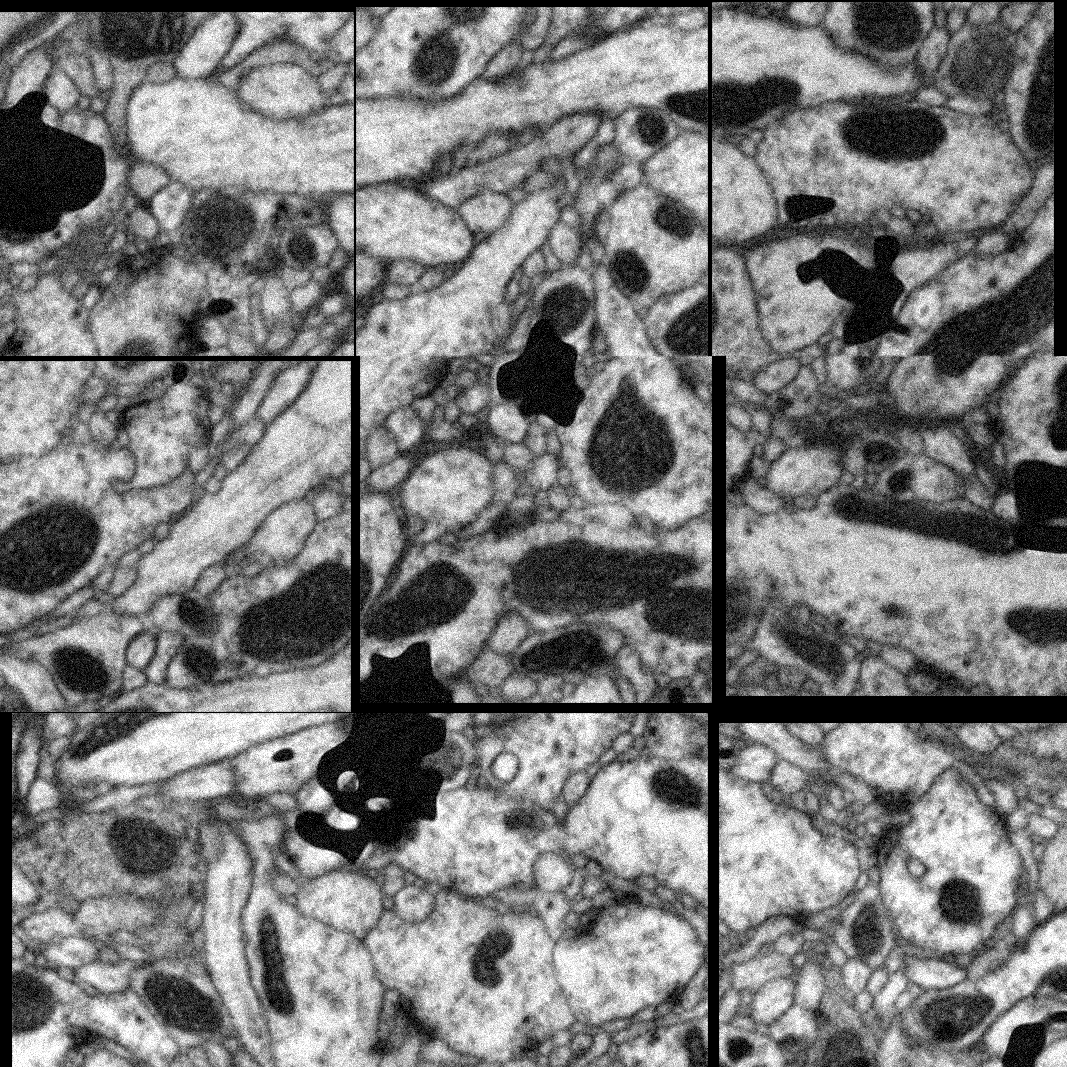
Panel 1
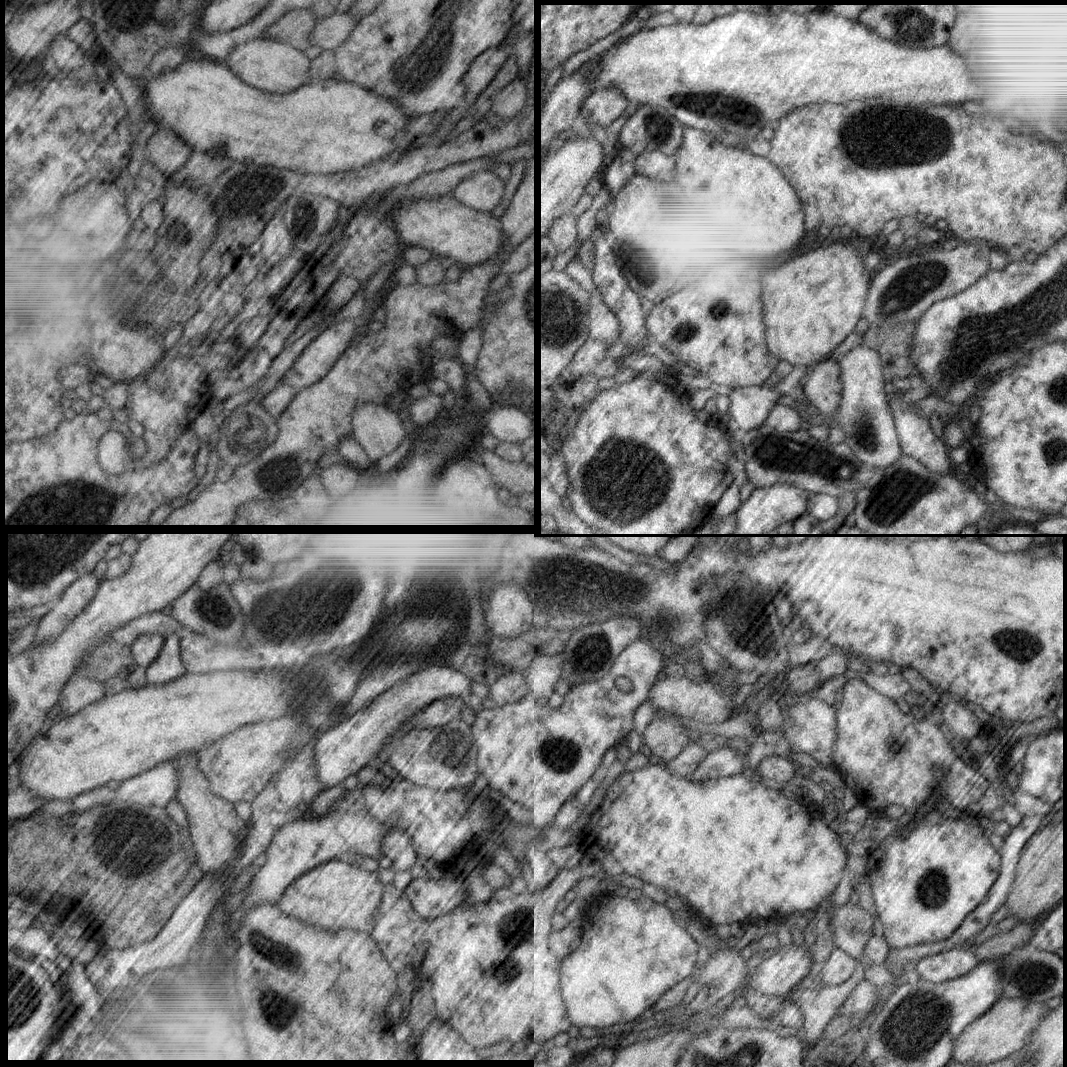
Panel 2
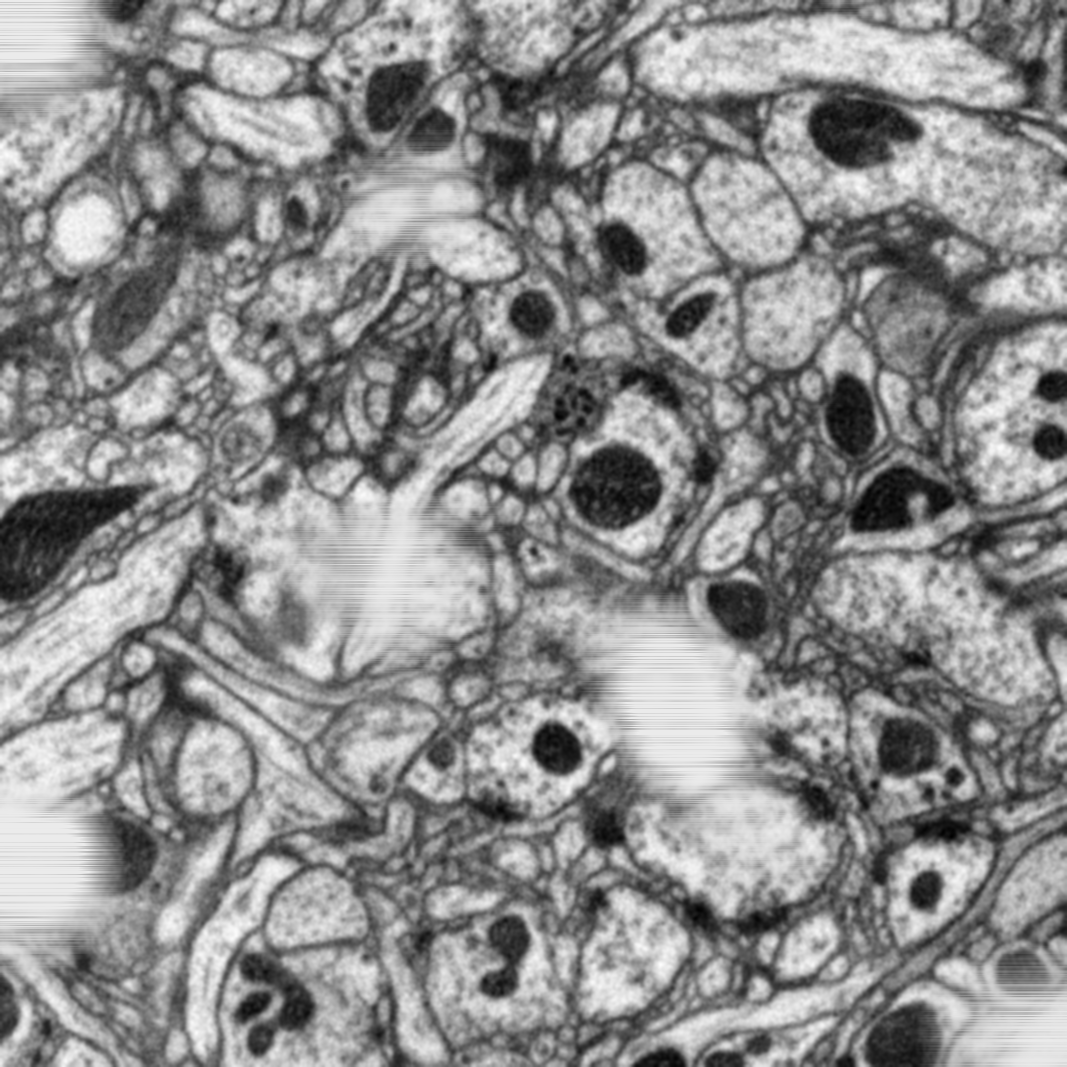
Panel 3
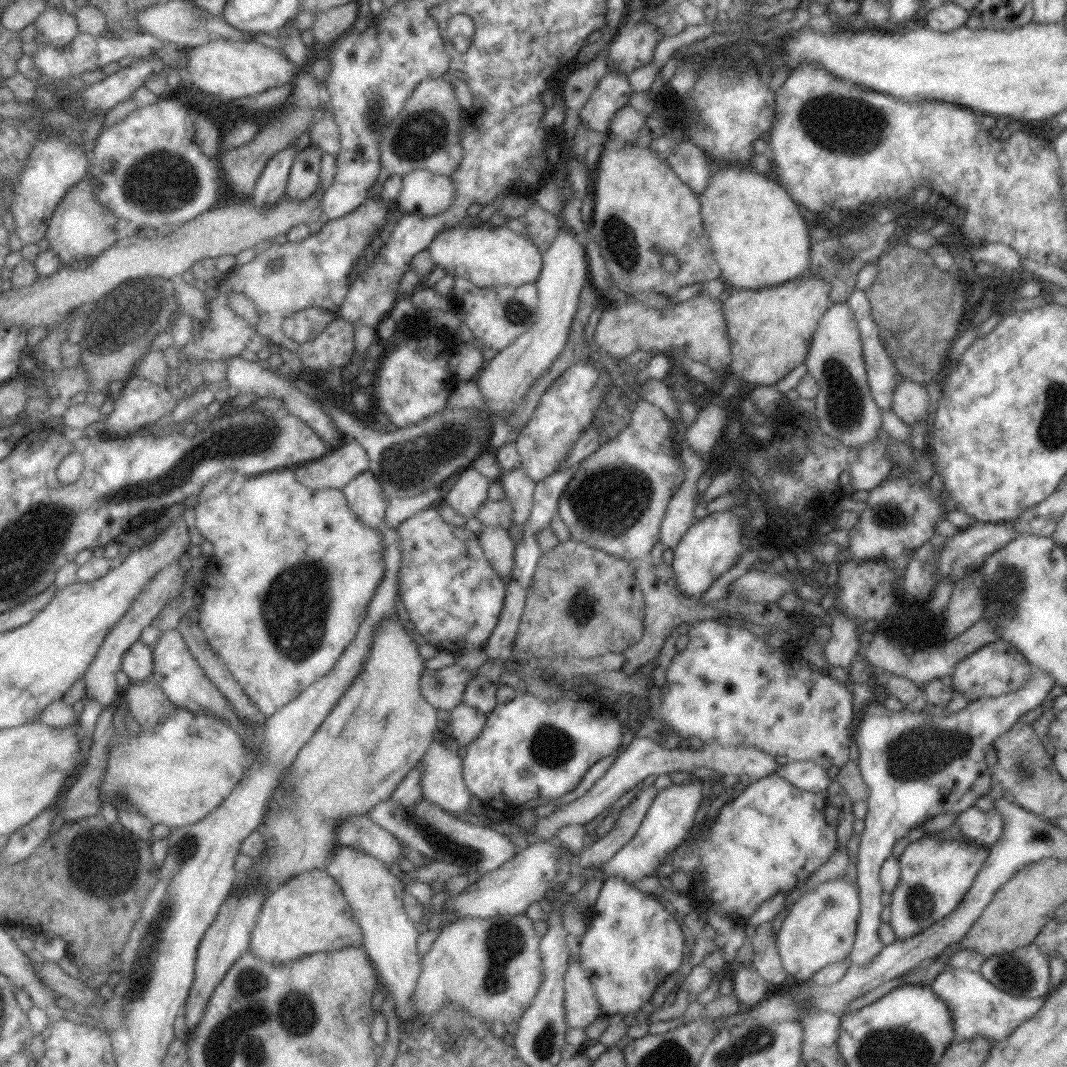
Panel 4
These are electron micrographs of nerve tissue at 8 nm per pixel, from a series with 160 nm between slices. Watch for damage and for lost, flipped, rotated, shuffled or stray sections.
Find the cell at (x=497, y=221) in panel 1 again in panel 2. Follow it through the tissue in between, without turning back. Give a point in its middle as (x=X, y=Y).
(x=482, y=191)

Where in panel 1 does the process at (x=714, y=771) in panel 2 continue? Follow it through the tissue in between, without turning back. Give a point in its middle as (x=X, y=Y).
(x=754, y=763)

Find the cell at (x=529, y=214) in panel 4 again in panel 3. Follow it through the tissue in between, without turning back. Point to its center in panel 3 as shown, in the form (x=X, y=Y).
(x=548, y=225)

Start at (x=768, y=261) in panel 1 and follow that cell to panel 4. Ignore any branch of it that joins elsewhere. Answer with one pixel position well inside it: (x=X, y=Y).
(x=769, y=332)

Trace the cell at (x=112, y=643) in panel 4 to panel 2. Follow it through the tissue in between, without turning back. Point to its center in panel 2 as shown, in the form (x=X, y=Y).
(x=80, y=692)

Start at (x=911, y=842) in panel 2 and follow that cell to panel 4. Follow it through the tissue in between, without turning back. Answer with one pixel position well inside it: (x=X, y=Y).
(x=935, y=875)

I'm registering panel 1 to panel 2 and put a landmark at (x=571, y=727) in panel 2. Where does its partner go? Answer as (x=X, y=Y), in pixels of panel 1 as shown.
(x=571, y=725)

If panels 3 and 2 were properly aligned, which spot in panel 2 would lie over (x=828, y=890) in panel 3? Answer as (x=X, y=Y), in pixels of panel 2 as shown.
(x=824, y=893)

